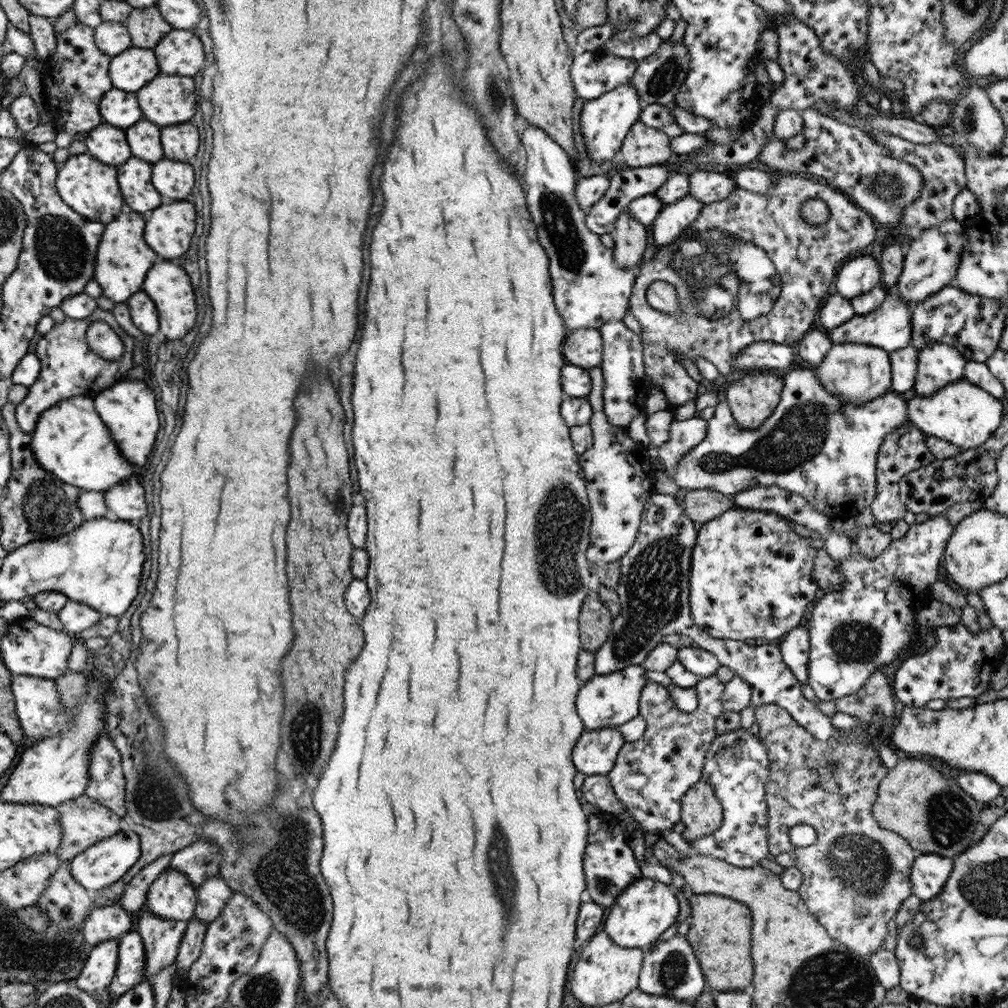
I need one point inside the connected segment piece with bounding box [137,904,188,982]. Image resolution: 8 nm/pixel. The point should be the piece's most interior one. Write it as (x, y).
(162, 937)

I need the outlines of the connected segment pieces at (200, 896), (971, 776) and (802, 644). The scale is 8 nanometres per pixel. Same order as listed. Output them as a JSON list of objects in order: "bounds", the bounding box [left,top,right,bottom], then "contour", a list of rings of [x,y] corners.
[{"bounds":[193,875,233,922],"contour":[[[219,875],[206,879],[196,888],[196,908],[193,916],[201,922],[216,920],[230,897],[233,895],[231,888]]]},{"bounds":[955,770,1002,805],"contour":[[[959,770],[955,781],[968,796],[971,796],[983,805],[992,802],[994,798],[998,798],[1001,795],[1002,787],[1000,784],[981,772]]]},{"bounds":[780,624,809,684],"contour":[[[799,624],[796,628],[789,630],[780,646],[784,664],[794,673],[801,684],[808,683],[808,661],[809,661],[809,632],[806,626]]]}]

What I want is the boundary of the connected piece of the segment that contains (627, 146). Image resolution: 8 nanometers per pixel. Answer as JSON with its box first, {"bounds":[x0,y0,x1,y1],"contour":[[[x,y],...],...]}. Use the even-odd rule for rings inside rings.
{"bounds":[619,121,672,168],"contour":[[[640,121],[625,136],[619,153],[622,167],[630,168],[662,165],[672,155],[670,137]]]}

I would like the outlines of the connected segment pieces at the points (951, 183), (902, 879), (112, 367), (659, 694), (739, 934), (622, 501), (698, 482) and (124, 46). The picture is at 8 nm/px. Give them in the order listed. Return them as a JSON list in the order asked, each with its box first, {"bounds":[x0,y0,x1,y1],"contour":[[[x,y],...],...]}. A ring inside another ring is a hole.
[{"bounds":[864,130,967,232],"contour":[[[868,130],[864,132],[872,136],[879,144],[883,144],[889,156],[912,164],[922,175],[923,185],[919,197],[901,212],[901,224],[908,226],[912,232],[920,232],[938,226],[953,217],[951,212],[952,202],[961,190],[967,188],[965,162],[956,148],[946,142],[926,145],[914,144],[909,140],[886,132],[868,132]]]},{"bounds":[755,704,918,956],"contour":[[[777,704],[756,707],[755,722],[759,726],[757,737],[762,740],[769,756],[769,777],[765,786],[769,852],[772,855],[794,852],[794,866],[803,874],[802,884],[796,891],[832,940],[846,945],[861,956],[876,954],[882,948],[887,934],[886,924],[896,918],[902,902],[912,894],[911,870],[918,853],[907,840],[898,833],[882,828],[874,818],[873,804],[888,768],[880,760],[870,729],[862,724],[860,727],[839,730],[843,732],[844,741],[834,738],[828,742],[818,741]],[[797,824],[814,826],[817,837],[812,846],[796,848],[790,844],[788,832]]]},{"bounds":[18,310,134,433],"contour":[[[96,310],[86,318],[66,319],[62,323],[55,323],[50,332],[45,333],[39,340],[34,352],[41,362],[41,371],[36,382],[29,386],[27,395],[18,405],[18,424],[26,428],[27,433],[34,432],[37,426],[37,420],[42,412],[48,411],[56,403],[66,399],[85,395],[93,399],[103,390],[110,388],[120,382],[120,376],[123,376],[133,367],[132,353],[134,348],[134,339],[130,337],[117,323],[111,311]],[[94,321],[105,321],[123,340],[124,352],[118,361],[108,361],[104,357],[98,356],[88,343],[88,330]]]},{"bounds":[607,675,725,835],"contour":[[[712,675],[705,679],[700,678],[695,689],[699,702],[697,707],[692,712],[682,713],[664,686],[648,683],[639,698],[639,715],[646,722],[645,733],[639,740],[626,743],[625,747],[621,748],[613,770],[607,774],[625,811],[631,814],[636,822],[640,822],[642,827],[637,832],[659,835],[661,830],[672,829],[676,822],[682,820],[682,797],[691,786],[701,780],[706,753],[717,735],[716,720],[725,711],[721,699],[725,684],[716,675]]]},{"bounds":[685,894,753,990],"contour":[[[693,894],[689,901],[690,927],[685,935],[702,968],[707,989],[742,990],[753,984],[751,910],[741,902],[717,894]]]},{"bounds":[579,367,656,563],"contour":[[[594,367],[588,370],[591,376],[591,391],[586,397],[593,407],[593,416],[589,420],[591,426],[593,443],[592,446],[579,455],[579,464],[584,470],[585,488],[591,510],[590,544],[586,556],[591,563],[616,563],[619,562],[637,541],[642,513],[650,497],[654,495],[654,480],[656,470],[647,454],[647,447],[633,441],[625,435],[621,427],[614,426],[606,416],[603,409],[603,388],[605,380],[601,367]]]},{"bounds":[672,365,910,517],"contour":[[[796,365],[783,379],[783,389],[778,406],[772,416],[760,428],[742,428],[731,413],[726,402],[715,406],[715,413],[707,420],[707,433],[676,466],[672,480],[688,490],[709,489],[734,496],[748,488],[782,488],[798,494],[814,511],[834,517],[854,517],[876,497],[877,459],[884,439],[895,428],[910,423],[907,411],[908,397],[888,391],[876,400],[864,404],[850,404],[826,392],[815,375],[814,366]]]},{"bounds":[94,21,133,57],"contour":[[[103,21],[94,29],[94,40],[96,47],[106,54],[110,52],[110,57],[121,55],[129,50],[133,44],[132,36],[128,25],[125,23],[114,23],[113,21]]]}]

